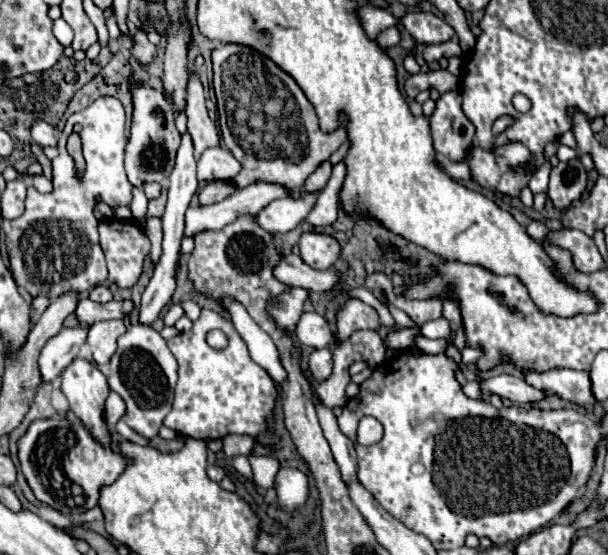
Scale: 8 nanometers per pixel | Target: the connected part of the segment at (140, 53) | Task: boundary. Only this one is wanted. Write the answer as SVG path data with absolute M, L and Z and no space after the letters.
M141 30L133 37L133 45L131 45L131 59L139 65L151 65L153 59L157 55L155 45L151 45L147 35Z

